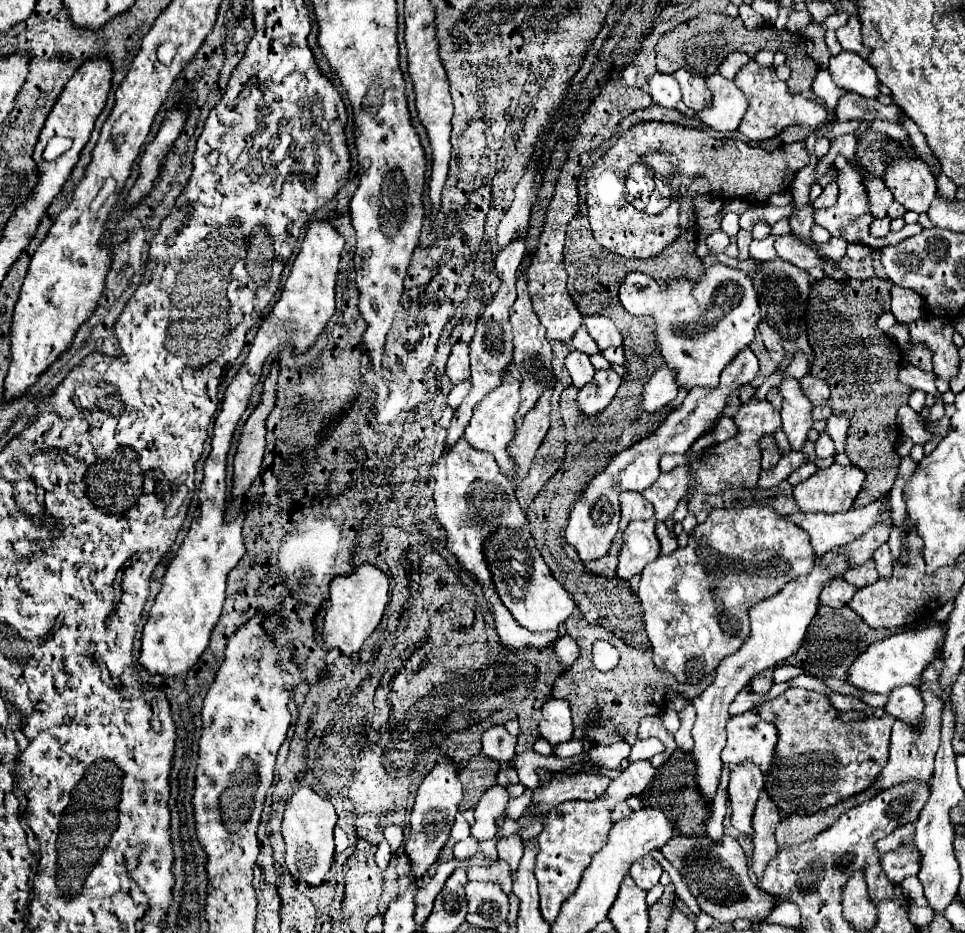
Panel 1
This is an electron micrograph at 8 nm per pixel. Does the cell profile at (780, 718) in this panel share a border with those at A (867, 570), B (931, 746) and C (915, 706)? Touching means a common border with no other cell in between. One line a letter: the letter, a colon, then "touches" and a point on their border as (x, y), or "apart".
A: apart
B: touches (888, 751)
C: touches (891, 715)

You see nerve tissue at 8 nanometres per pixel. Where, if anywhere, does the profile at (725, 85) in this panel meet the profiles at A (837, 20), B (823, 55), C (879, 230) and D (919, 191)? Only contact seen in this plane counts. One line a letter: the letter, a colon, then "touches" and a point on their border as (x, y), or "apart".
A: apart
B: apart
C: apart
D: apart

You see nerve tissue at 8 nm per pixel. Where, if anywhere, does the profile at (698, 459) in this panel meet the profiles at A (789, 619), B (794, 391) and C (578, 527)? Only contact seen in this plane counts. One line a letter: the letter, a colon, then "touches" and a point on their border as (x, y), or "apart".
A: apart
B: touches (780, 418)
C: touches (652, 483)

